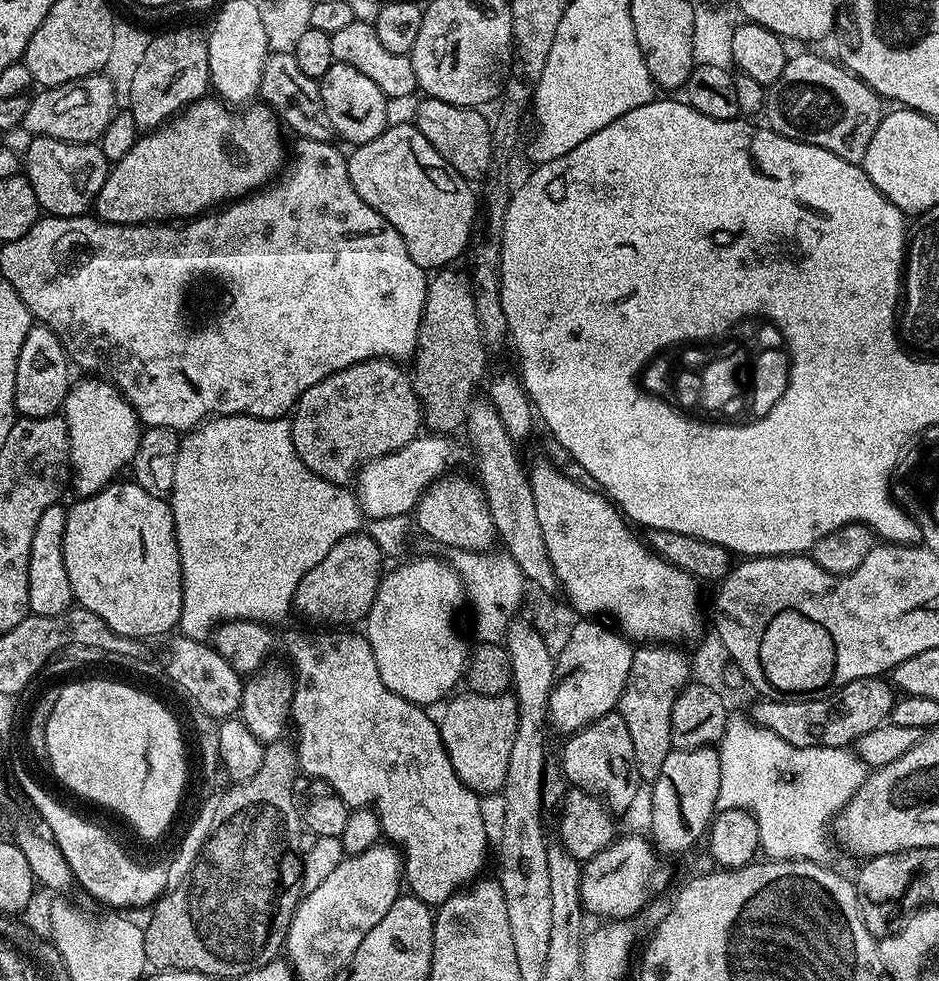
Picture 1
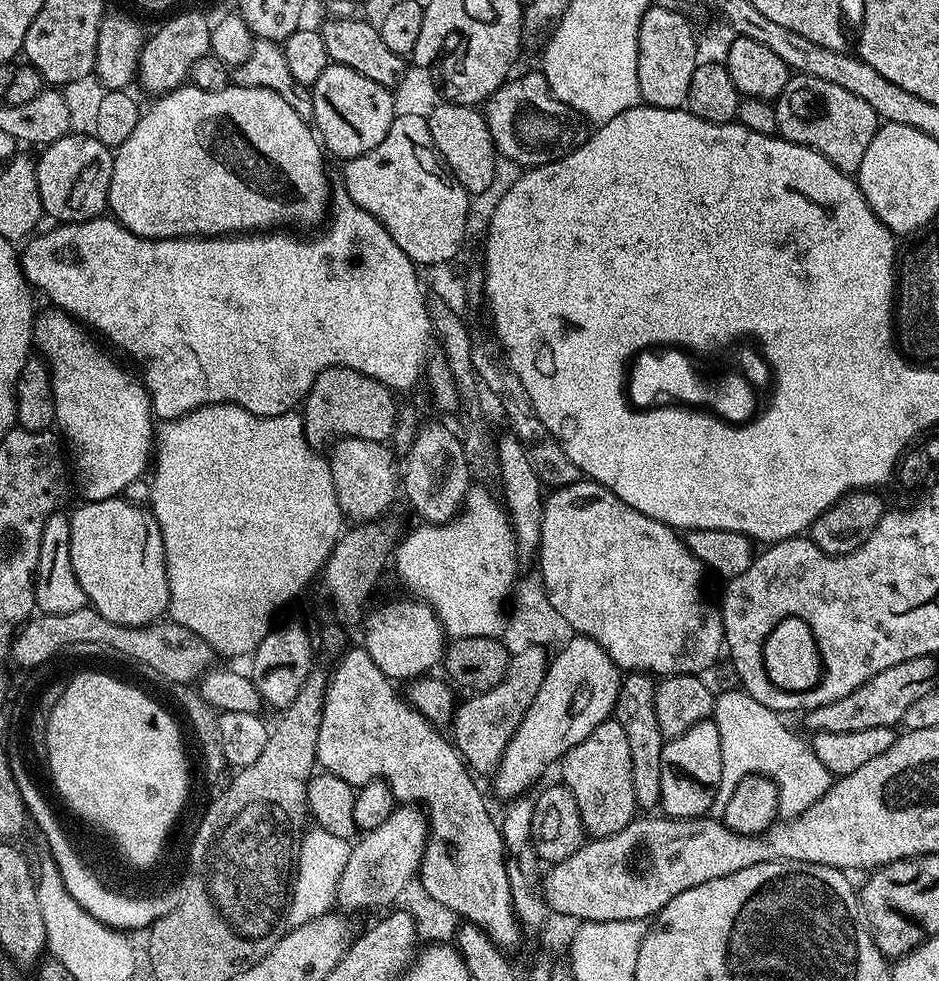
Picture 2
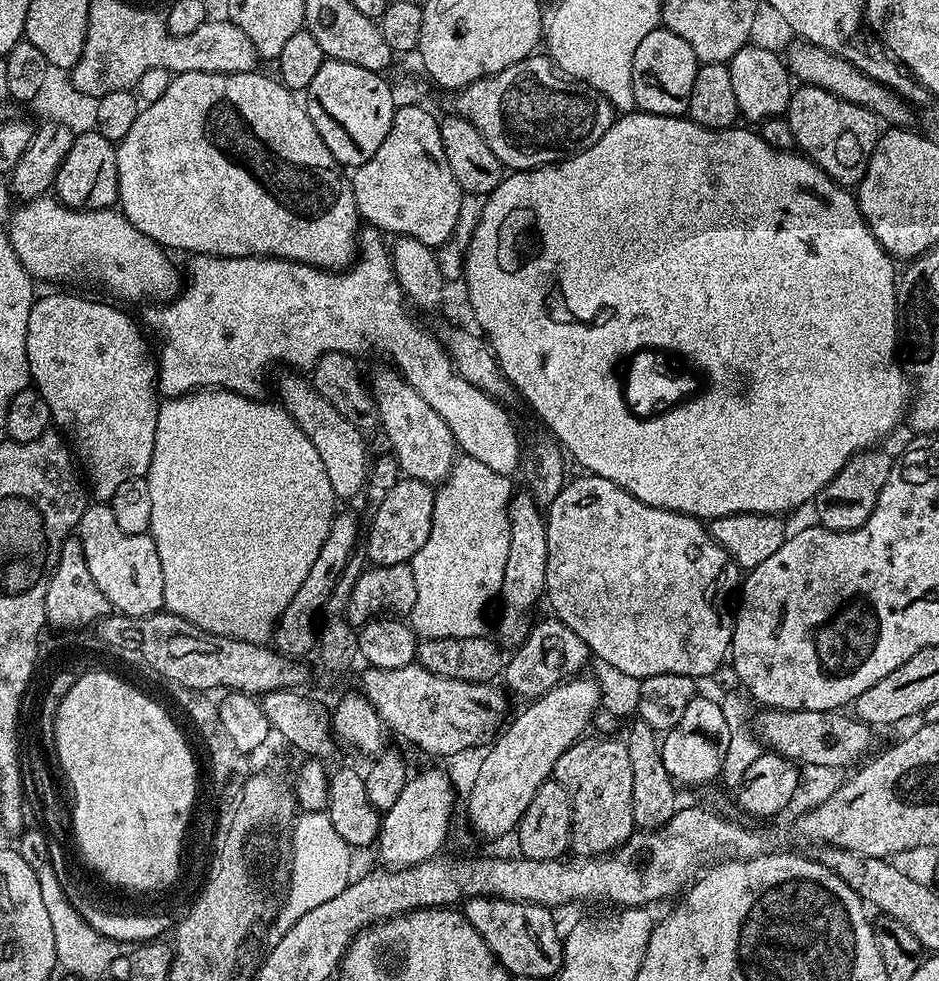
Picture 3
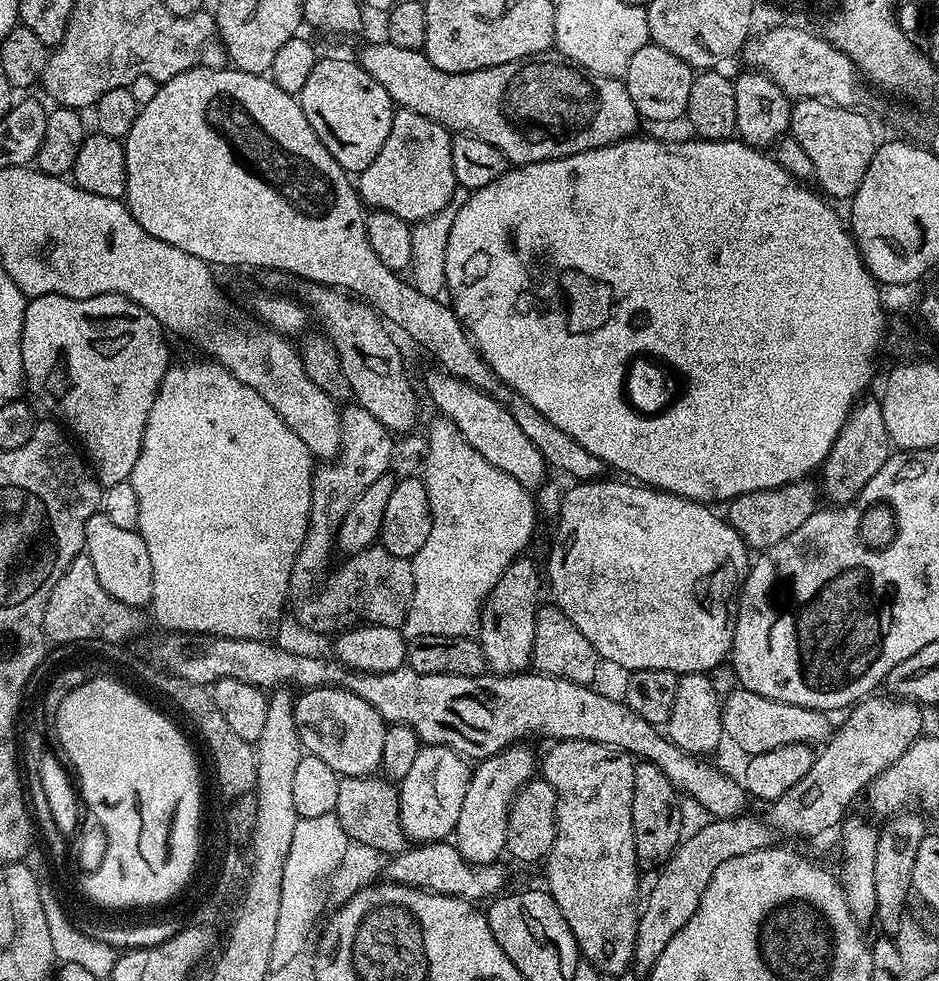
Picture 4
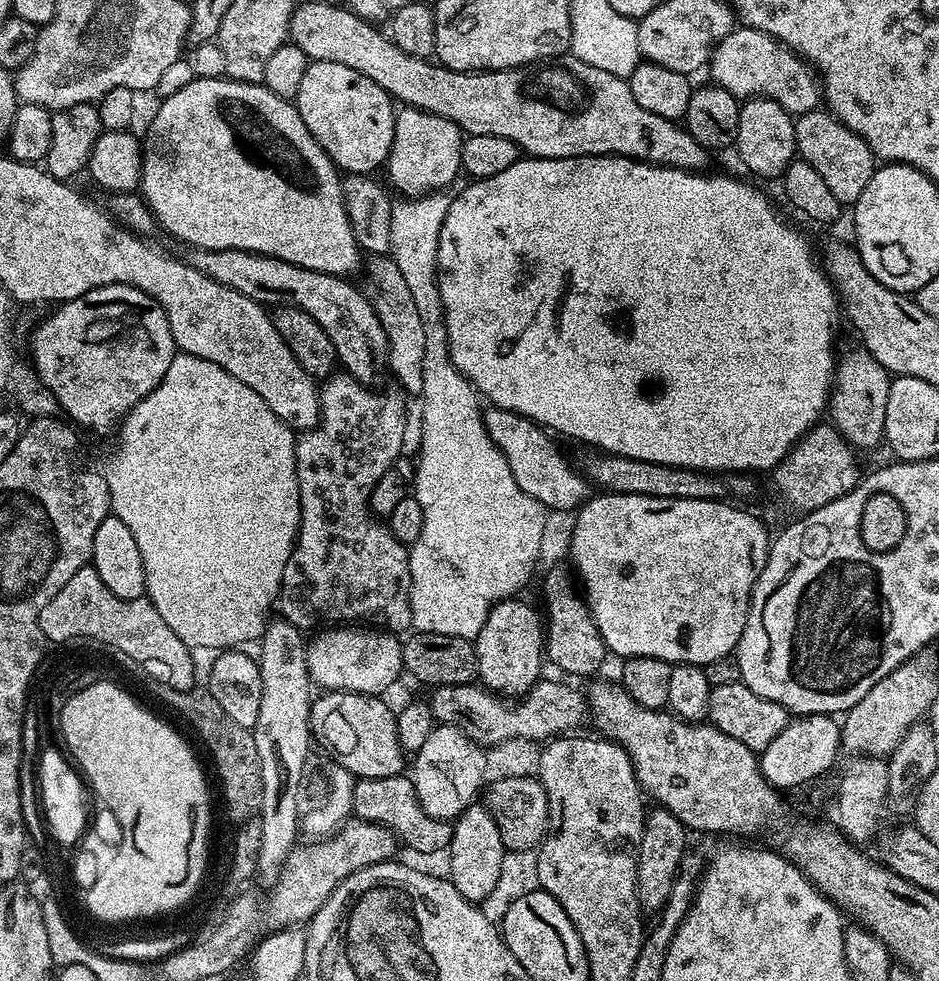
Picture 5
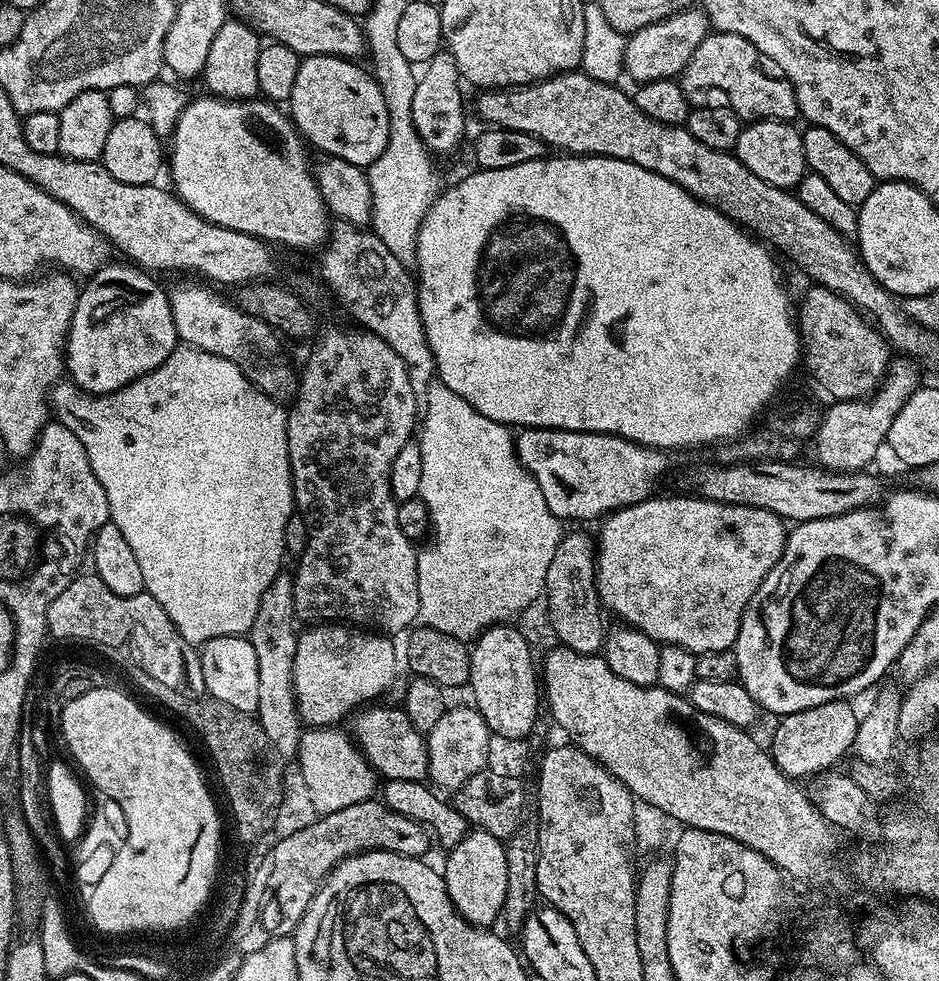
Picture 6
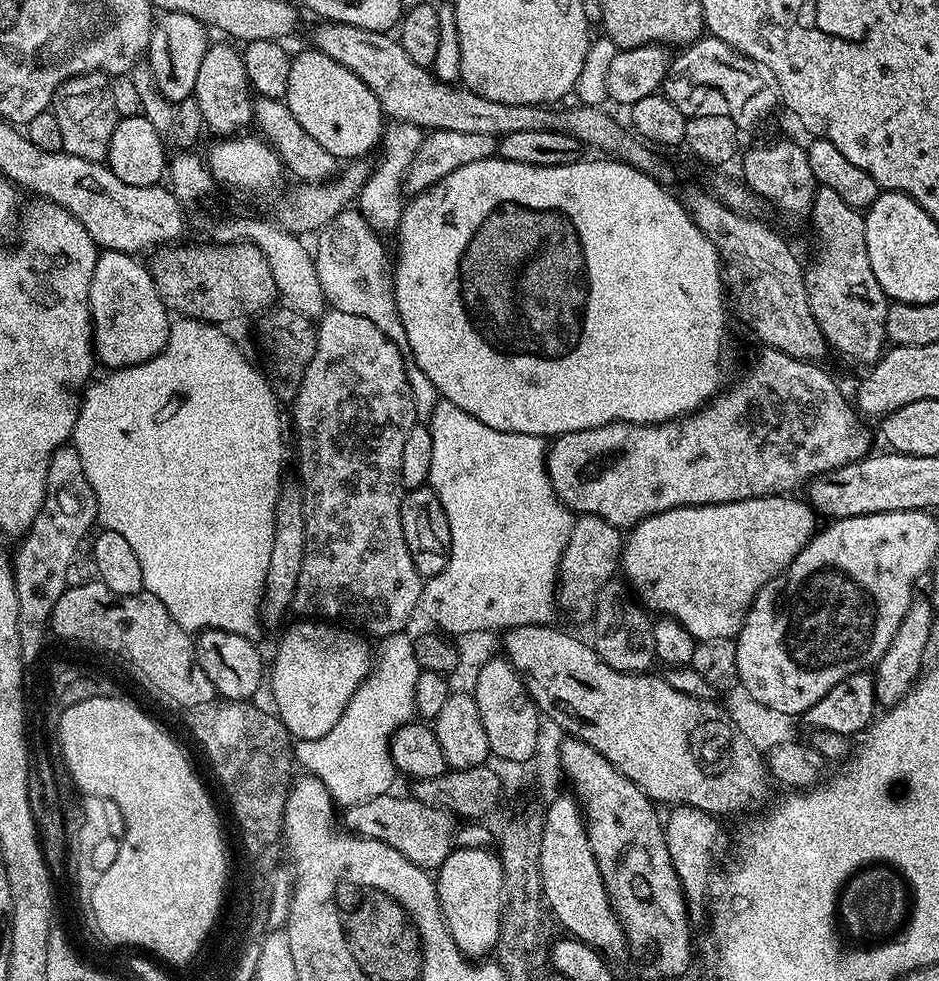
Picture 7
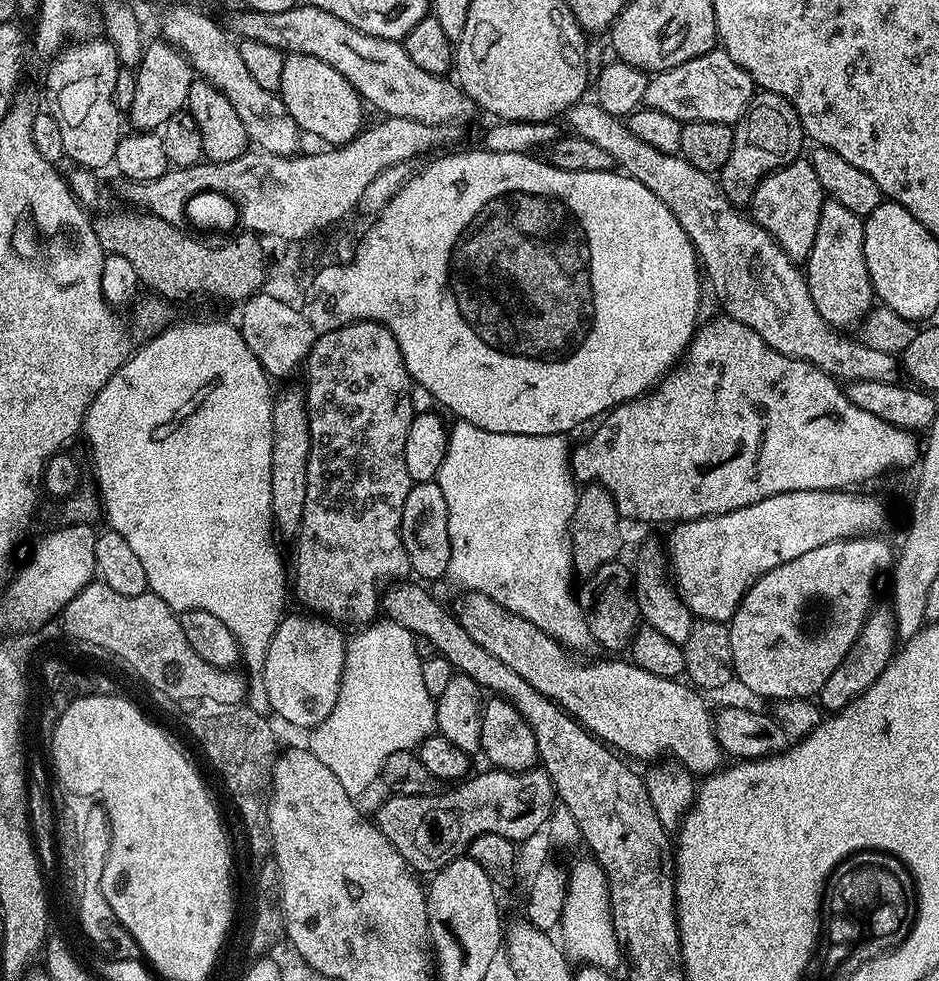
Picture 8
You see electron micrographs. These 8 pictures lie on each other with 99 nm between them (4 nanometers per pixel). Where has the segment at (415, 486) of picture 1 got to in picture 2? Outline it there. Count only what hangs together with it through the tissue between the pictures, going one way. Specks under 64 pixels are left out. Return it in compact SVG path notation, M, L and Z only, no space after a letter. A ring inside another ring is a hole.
M343 437L331 445L328 465L338 494L338 506L352 522L378 520L389 510L392 499L398 496L398 460L391 447L379 440Z

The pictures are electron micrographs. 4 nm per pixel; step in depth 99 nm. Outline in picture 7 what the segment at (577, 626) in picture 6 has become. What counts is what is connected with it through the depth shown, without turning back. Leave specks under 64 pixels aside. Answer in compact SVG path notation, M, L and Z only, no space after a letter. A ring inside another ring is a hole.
M577 515L572 521L566 550L562 550L560 569L556 575L556 604L572 620L591 621L596 615L596 599L602 586L617 575L622 564L625 537L621 529L600 516Z

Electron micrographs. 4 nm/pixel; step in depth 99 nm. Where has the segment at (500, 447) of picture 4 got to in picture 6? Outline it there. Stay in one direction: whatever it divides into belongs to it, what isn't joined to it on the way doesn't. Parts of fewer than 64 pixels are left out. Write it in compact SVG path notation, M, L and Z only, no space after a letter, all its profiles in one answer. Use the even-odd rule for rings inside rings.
M520 428L515 433L516 453L524 467L538 482L546 506L561 522L568 520L596 520L607 518L619 508L649 499L657 491L656 483L668 472L667 451L647 448L621 436L601 432L571 432L561 428Z

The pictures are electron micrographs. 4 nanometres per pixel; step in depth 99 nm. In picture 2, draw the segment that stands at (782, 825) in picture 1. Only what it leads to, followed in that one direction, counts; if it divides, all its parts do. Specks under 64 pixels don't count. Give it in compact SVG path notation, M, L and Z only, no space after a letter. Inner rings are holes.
M737 690L716 697L714 719L718 738L722 738L722 778L712 803L713 809L722 810L734 794L734 786L747 776L769 776L776 783L779 815L791 818L802 814L814 802L823 798L834 783L834 777L814 754L807 739L795 736L783 724L781 713L762 706L749 692Z

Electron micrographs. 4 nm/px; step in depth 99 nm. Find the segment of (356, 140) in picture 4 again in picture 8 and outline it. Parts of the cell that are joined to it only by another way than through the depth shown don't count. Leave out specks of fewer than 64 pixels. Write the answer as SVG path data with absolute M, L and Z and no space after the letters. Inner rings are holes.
M293 52L285 55L282 66L282 82L278 93L290 118L300 128L301 133L317 136L328 146L350 142L365 127L364 111L366 105L360 95L334 70L334 66L326 66L326 62L318 62L318 58L310 58L310 54Z

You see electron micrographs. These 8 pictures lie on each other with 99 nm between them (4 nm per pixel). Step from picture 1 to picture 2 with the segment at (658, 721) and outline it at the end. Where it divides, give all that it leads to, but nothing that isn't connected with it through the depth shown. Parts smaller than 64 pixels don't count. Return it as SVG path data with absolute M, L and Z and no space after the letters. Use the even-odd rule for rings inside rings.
M634 672L625 675L620 682L614 718L626 730L626 742L630 746L630 766L634 778L634 798L637 809L652 810L659 805L662 794L662 750L666 743L662 730L658 730L658 717L654 714L654 694L657 681L651 675Z

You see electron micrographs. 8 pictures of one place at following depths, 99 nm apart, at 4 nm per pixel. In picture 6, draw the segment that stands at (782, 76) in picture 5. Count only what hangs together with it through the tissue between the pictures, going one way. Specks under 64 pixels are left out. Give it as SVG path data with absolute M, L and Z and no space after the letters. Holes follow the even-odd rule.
M710 32L680 75L680 85L689 105L695 108L730 108L744 122L769 119L793 121L799 115L799 108L792 84L782 76L766 74L758 66L761 58L757 47L741 35Z

